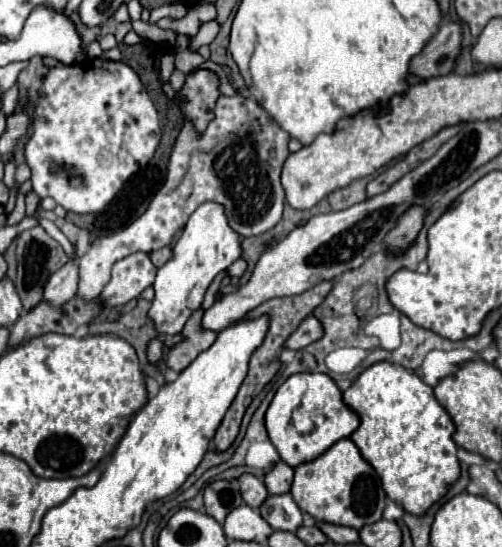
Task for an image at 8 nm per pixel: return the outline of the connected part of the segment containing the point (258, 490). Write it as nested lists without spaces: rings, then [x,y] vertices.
[[[243,474],[239,478],[241,482],[241,496],[245,500],[245,504],[249,504],[251,508],[259,508],[263,504],[263,500],[267,500],[269,492],[267,486],[263,484],[263,480],[251,476],[251,474]]]

